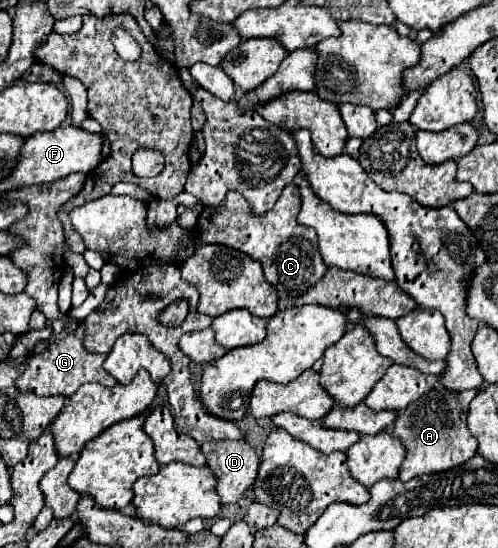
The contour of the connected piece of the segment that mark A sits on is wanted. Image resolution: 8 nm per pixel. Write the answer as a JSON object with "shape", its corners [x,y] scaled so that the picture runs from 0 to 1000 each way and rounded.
{"shape":[[[880,697],[859,719],[851,719],[851,726],[839,726],[835,734],[827,734],[827,741],[799,755],[787,792],[811,807],[819,825],[815,839],[803,850],[799,872],[807,880],[847,865],[904,858],[920,847],[932,847],[956,828],[960,807],[936,781],[940,737],[956,719],[960,712],[936,712],[932,719],[900,719],[900,712],[892,712],[892,704],[884,704]]]}

